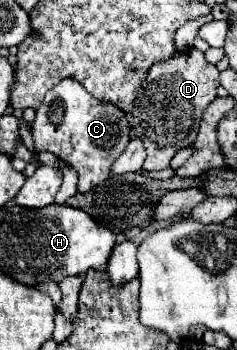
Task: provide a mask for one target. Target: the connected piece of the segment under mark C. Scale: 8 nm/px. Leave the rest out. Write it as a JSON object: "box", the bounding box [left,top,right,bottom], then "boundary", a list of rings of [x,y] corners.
{"box":[31,80,131,192],"boundary":[[[63,80],[47,92],[43,104],[37,108],[31,132],[37,152],[53,152],[59,160],[79,172],[79,192],[89,192],[91,188],[105,182],[109,178],[111,164],[131,140],[127,114],[113,104],[93,98],[83,88],[83,84],[75,80]]]}

